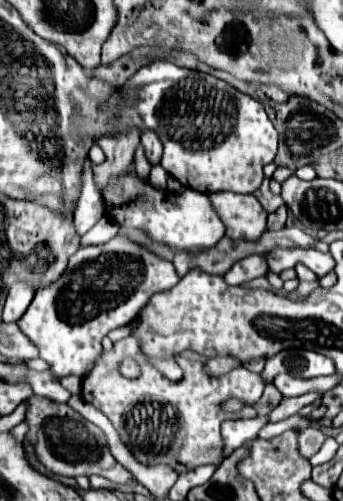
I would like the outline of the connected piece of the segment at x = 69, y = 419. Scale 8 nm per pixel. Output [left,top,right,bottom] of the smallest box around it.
[26,396,132,482]

